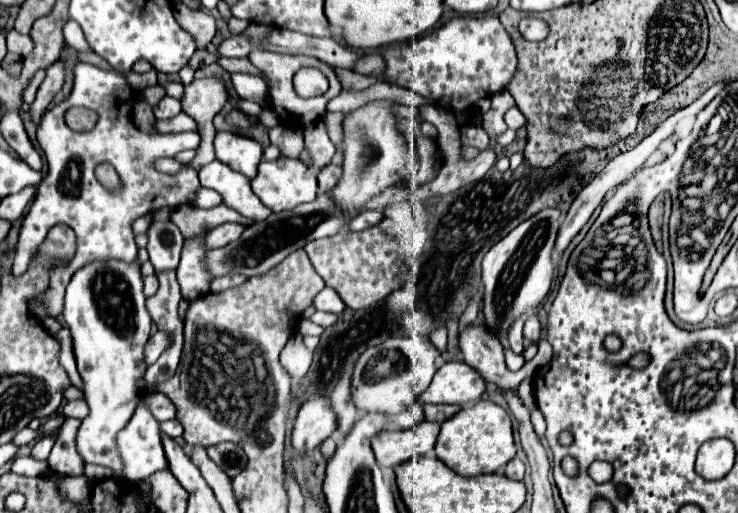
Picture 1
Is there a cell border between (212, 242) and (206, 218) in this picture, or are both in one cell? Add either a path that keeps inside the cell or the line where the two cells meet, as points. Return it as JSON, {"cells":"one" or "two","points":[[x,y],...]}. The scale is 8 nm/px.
{"cells":"two","points":[[204,235],[207,232],[213,230],[213,228],[216,228],[217,226],[226,223],[239,223],[243,224],[243,226],[246,227]]}

